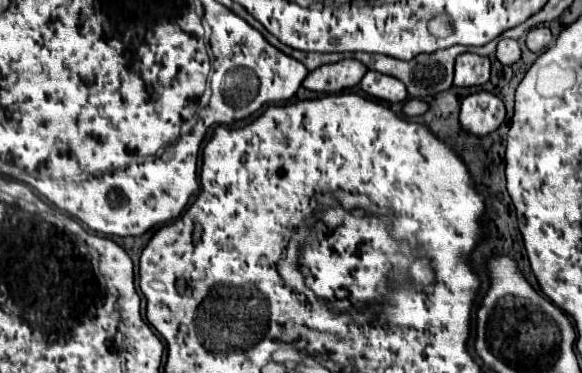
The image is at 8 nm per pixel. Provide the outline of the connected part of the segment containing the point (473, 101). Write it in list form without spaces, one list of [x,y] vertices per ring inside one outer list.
[[[478,91],[462,101],[460,123],[472,135],[488,135],[496,131],[506,119],[504,101],[492,91]]]

